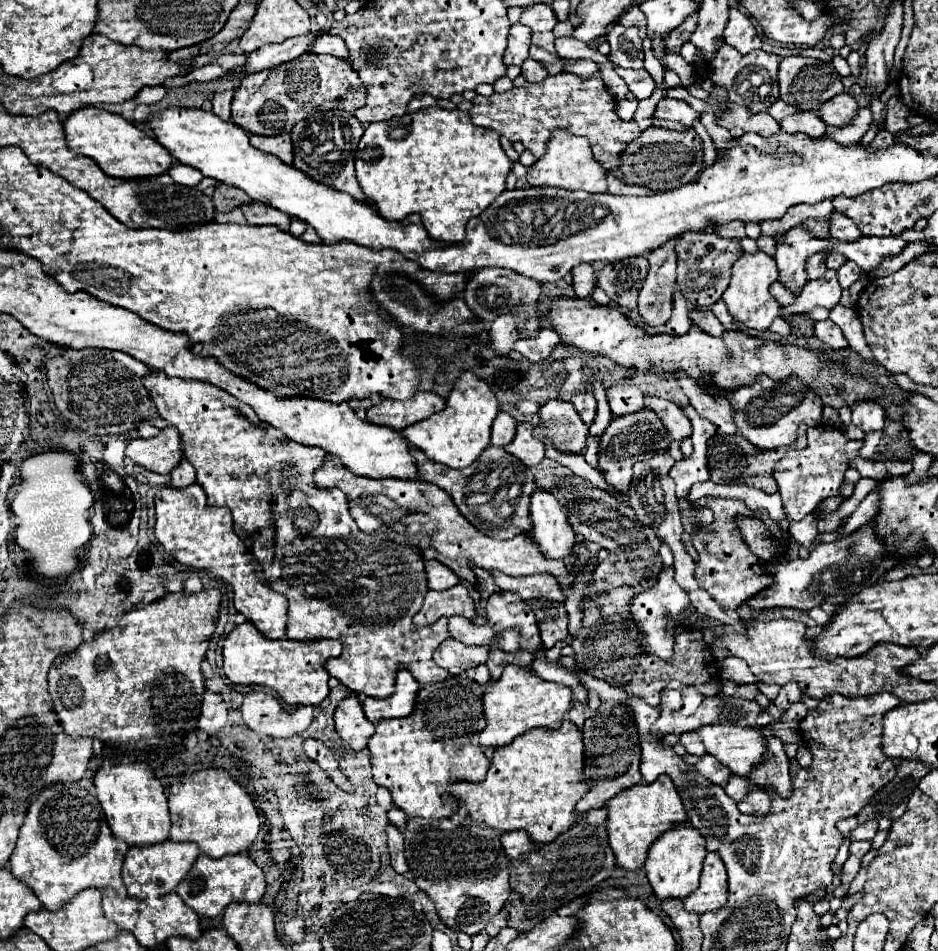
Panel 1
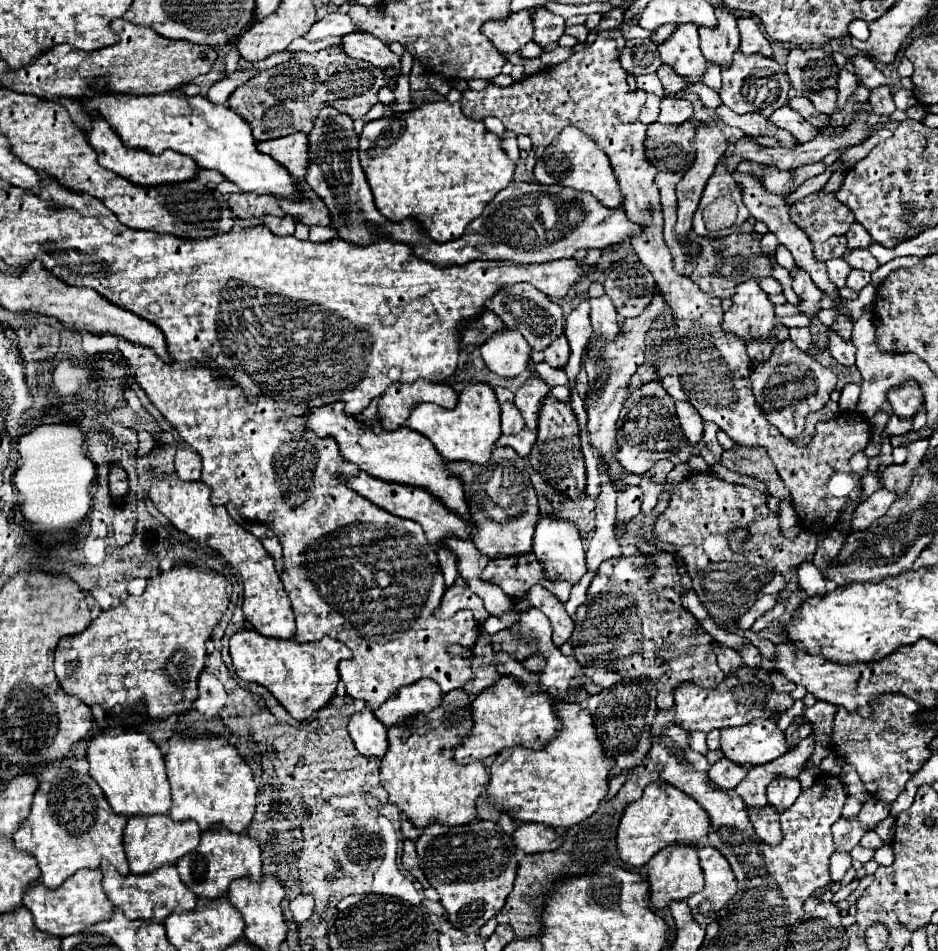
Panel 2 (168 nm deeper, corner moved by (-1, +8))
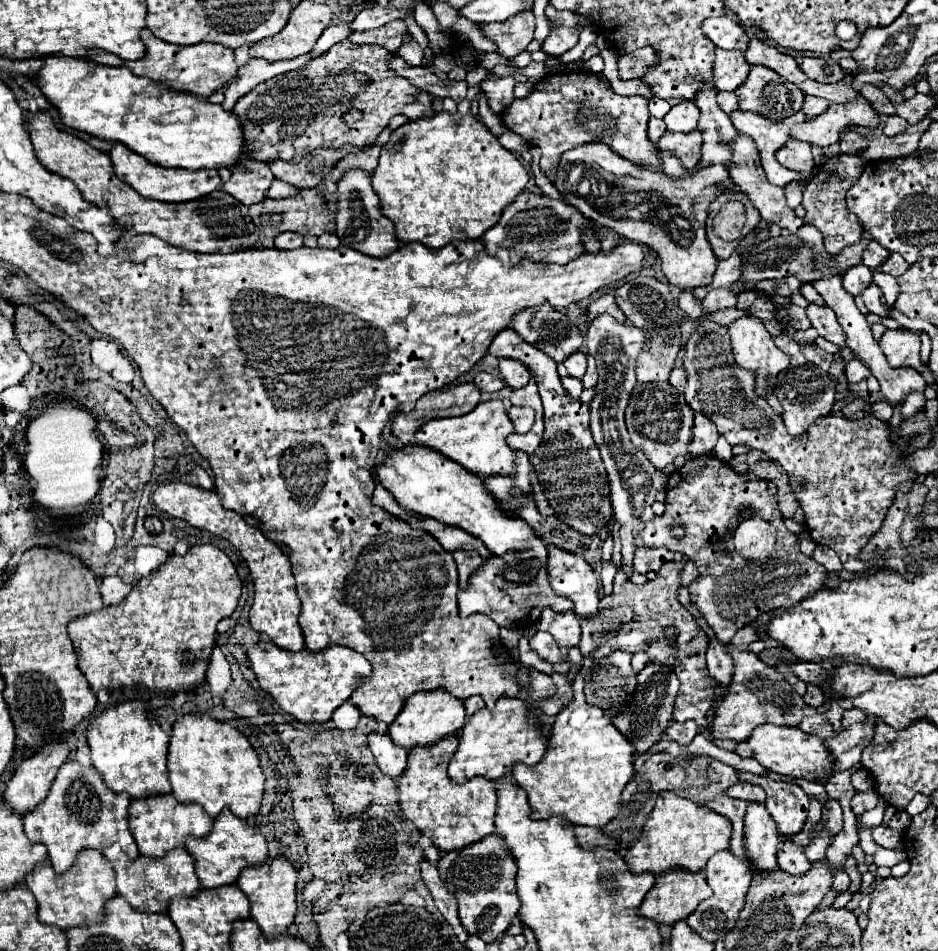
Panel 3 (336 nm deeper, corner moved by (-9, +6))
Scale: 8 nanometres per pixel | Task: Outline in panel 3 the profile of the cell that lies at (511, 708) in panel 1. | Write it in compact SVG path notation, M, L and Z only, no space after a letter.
M500 697L496 703L498 707L492 711L486 707L476 711L462 727L458 751L448 765L448 777L456 783L464 783L476 775L498 779L510 771L516 761L536 765L548 753L550 731L540 719L530 723L530 709L520 697Z

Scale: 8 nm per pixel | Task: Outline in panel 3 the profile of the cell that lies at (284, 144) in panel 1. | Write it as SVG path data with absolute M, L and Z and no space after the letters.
M373 145L364 148L342 147L342 149L314 149L302 161L270 161L270 169L276 179L286 181L298 189L316 187L336 165L338 159L346 157L348 153L359 153L370 149Z

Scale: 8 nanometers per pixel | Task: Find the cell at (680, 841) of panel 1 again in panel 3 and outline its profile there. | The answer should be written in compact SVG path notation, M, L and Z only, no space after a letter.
M668 869L662 875L656 877L654 887L648 891L646 899L638 907L638 915L654 919L658 923L676 923L680 919L686 919L700 901L712 897L712 889L706 881L704 871L686 871L686 869Z

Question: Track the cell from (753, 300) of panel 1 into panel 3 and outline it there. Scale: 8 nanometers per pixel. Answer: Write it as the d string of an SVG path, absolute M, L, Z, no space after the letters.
M740 317L736 319L734 323L728 325L728 331L730 331L730 341L732 341L732 353L734 353L734 359L738 365L742 365L744 369L752 369L756 371L756 393L758 395L764 395L766 391L770 391L776 383L776 375L788 367L790 363L790 355L780 351L776 345L774 345L774 337L766 331L762 319L758 317Z

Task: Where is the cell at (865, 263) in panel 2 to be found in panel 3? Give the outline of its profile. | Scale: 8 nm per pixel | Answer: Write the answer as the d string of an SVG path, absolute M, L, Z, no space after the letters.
M892 253L876 271L884 271L884 273L890 273L890 275L894 275L894 277L900 277L908 267L910 267L910 265L908 265L906 261L902 261L900 255Z

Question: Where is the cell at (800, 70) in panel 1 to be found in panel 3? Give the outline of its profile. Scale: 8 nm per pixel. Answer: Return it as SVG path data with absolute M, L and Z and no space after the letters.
M796 57L800 69L818 83L838 83L846 75L846 71L832 57Z

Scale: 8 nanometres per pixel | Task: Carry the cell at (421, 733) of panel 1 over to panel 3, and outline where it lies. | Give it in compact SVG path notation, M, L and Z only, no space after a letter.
M450 735L428 747L408 751L408 767L398 777L398 803L406 819L410 819L438 849L462 849L482 837L494 833L496 785L486 777L474 777L458 785L448 777L448 763L458 747L458 735Z

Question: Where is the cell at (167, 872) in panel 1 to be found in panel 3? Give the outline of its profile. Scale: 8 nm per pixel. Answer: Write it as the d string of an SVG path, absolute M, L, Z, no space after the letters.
M172 795L166 797L146 797L146 801L132 801L128 809L130 833L140 849L140 855L150 859L160 859L168 851L186 843L188 837L202 839L212 831L212 817L200 809L200 805L182 805Z

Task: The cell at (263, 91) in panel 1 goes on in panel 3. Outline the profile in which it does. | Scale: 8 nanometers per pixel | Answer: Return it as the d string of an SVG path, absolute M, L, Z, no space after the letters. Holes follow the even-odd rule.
M342 41L332 45L324 55L312 59L302 69L282 73L278 77L272 77L256 85L250 93L240 97L232 109L242 123L248 155L256 161L272 161L272 159L296 161L316 147L334 147L334 149L342 145L364 147L376 141L380 131L388 125L388 121L394 115L406 115L412 121L434 115L430 105L432 101L430 93L422 93L418 87L410 85L404 77L398 77L388 67L388 57L390 51L386 51L380 45L354 45L350 41ZM350 109L362 111L362 119L352 123L352 127L342 123L342 115Z

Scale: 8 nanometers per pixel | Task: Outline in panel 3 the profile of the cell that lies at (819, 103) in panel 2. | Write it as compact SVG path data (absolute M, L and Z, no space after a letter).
M806 95L806 99L804 99L804 107L802 107L802 113L804 113L804 115L810 115L810 117L818 117L818 115L822 115L822 113L828 109L828 105L830 105L830 103L828 103L826 99Z

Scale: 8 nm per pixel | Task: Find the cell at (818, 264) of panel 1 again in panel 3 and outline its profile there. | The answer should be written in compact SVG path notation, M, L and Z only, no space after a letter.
M858 155L830 157L830 161L818 169L818 173L808 181L804 189L804 199L802 199L802 207L806 209L804 221L808 225L814 225L822 233L824 247L830 255L838 255L846 245L852 245L854 241L858 241L858 237L862 237L862 225L858 217L854 217L854 213L846 209L846 201L844 201L846 193L842 193L848 191L858 181L862 169L864 169L864 161Z

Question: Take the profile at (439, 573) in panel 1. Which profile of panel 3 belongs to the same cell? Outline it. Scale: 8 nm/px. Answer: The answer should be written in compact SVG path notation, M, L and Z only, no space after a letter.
M454 551L454 561L458 567L458 579L460 579L460 589L466 589L470 575L482 565L482 559L476 551Z

